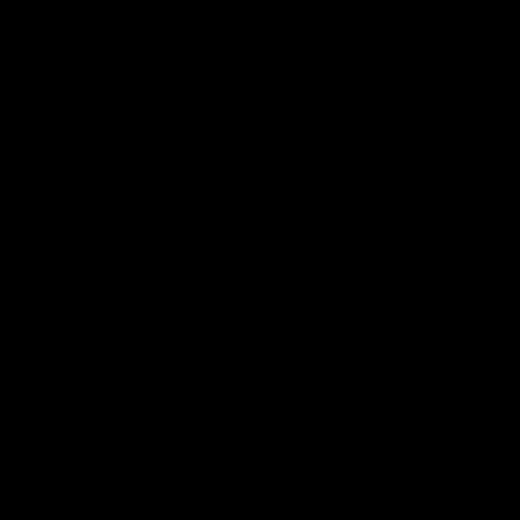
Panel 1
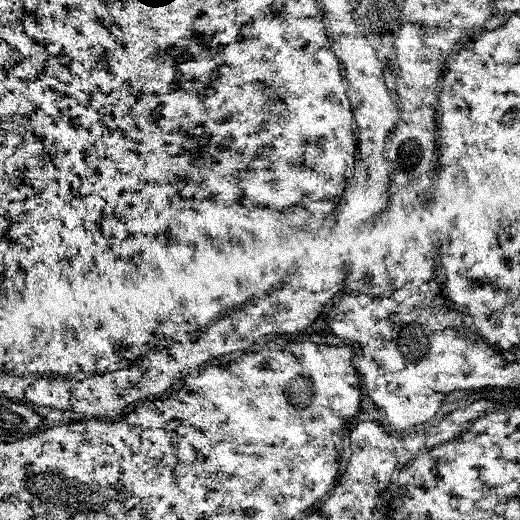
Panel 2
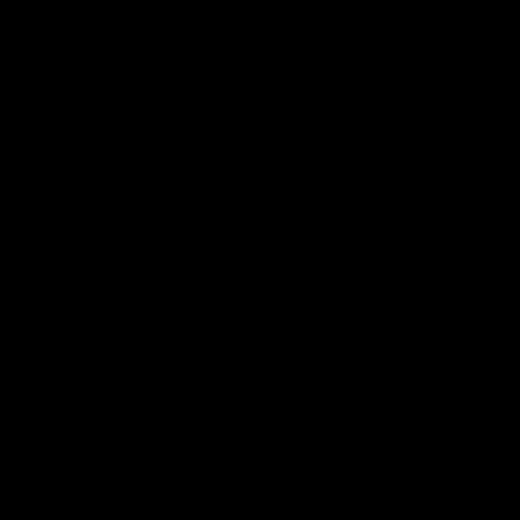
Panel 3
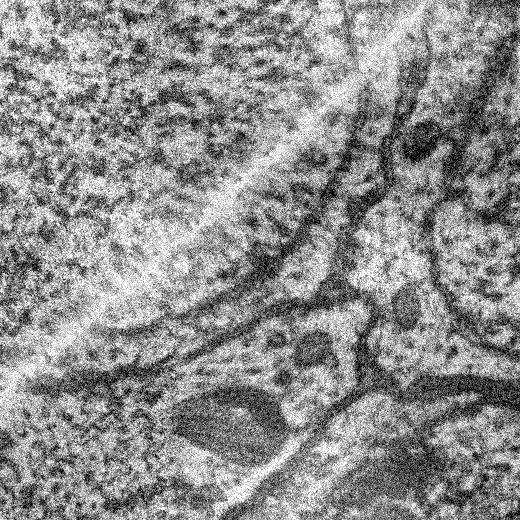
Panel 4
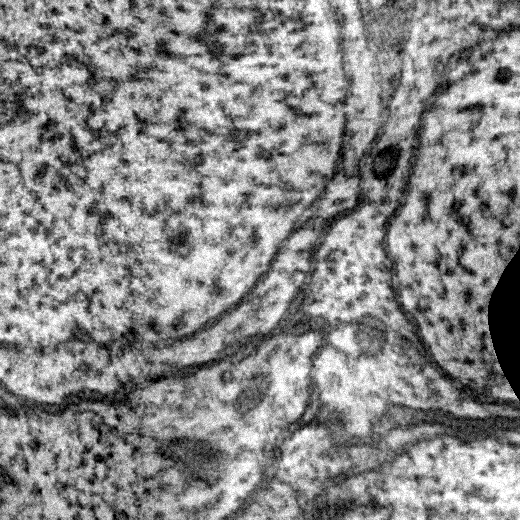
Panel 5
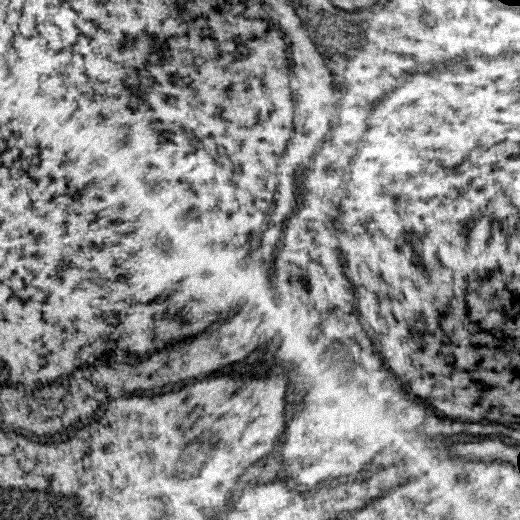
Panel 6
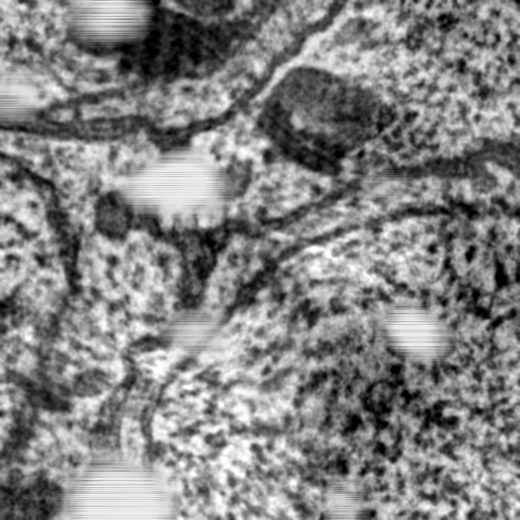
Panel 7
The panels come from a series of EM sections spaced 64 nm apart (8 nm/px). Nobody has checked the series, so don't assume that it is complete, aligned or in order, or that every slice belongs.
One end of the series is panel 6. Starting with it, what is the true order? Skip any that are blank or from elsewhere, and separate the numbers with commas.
6, 2, 5, 4, 7

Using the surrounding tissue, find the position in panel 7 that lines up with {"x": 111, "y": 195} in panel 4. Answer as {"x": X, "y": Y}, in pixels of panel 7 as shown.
{"x": 390, "y": 351}

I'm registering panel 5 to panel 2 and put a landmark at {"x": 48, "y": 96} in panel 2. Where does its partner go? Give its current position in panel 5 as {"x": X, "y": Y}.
{"x": 45, "y": 74}

